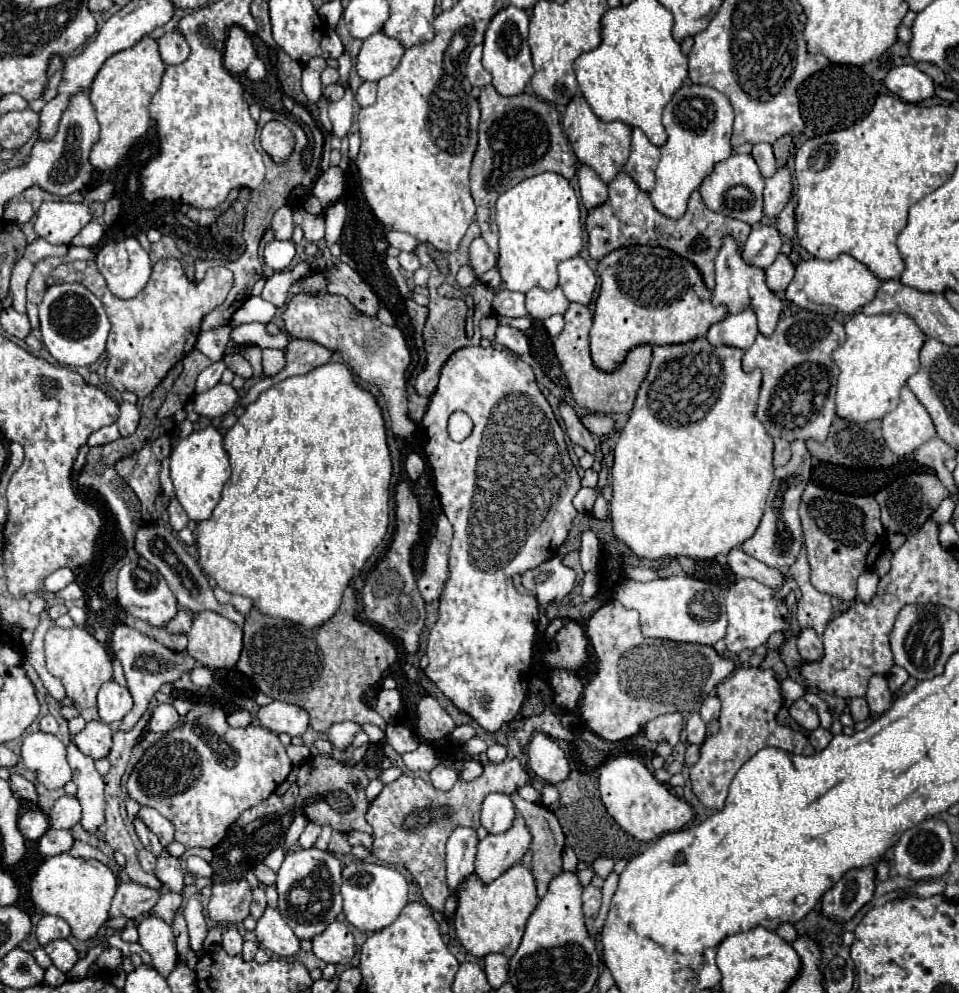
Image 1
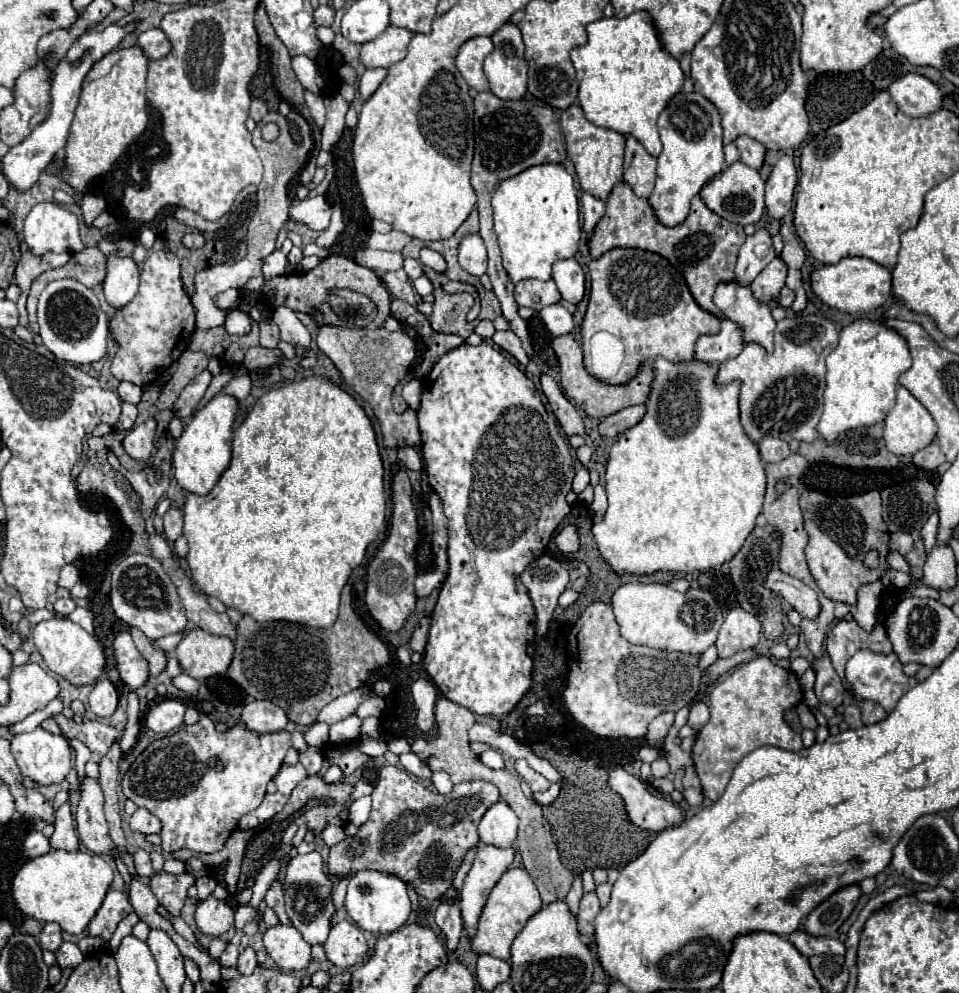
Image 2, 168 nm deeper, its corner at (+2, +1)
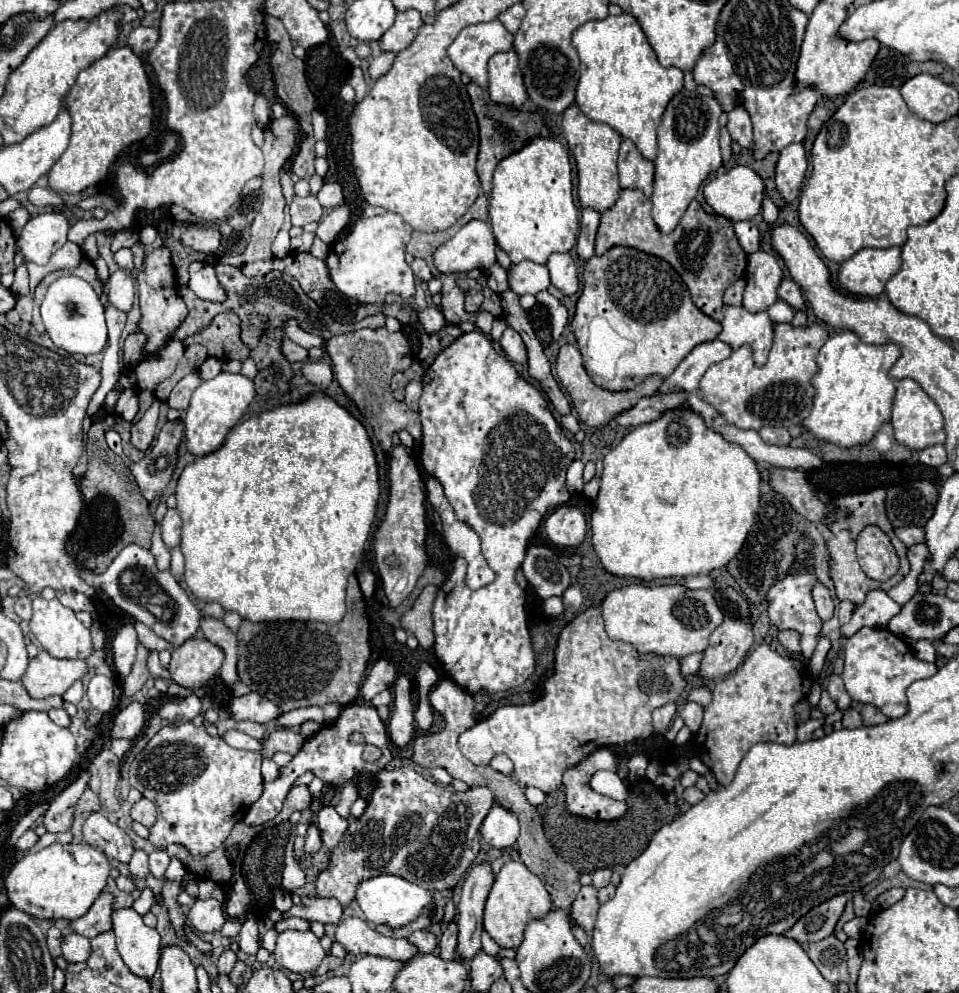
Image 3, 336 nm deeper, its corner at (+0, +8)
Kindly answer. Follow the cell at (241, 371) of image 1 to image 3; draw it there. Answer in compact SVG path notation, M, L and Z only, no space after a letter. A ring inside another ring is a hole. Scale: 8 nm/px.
M284 338L284 340L282 340L280 350L282 350L282 354L288 358L288 362L304 362L304 360L308 358L306 348L302 348L302 346L294 344L294 342L292 342L292 340L288 340L288 338Z

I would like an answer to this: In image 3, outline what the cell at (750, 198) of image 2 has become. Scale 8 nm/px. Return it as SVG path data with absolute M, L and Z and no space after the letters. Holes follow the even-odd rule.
M734 166L722 174L712 176L704 184L704 198L712 210L732 222L750 220L762 208L764 182L748 166Z

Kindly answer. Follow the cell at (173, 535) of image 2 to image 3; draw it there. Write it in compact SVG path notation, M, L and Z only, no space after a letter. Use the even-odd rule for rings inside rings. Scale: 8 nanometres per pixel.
M168 508L162 520L162 540L168 550L180 544L180 532L182 532L182 518L176 508Z

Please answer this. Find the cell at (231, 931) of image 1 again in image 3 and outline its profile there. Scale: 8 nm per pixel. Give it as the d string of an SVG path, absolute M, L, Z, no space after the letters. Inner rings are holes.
M232 950L222 952L220 958L218 958L218 974L230 974L236 960L238 960L238 958L236 958L236 954L234 954Z

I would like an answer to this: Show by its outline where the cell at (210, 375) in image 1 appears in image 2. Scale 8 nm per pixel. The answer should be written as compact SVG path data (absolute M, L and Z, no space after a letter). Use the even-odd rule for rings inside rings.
M202 371L200 375L196 375L180 393L180 397L176 399L174 403L174 415L184 419L184 417L190 417L192 411L198 407L198 401L202 399L206 387L210 385L210 379L212 375L208 371Z

